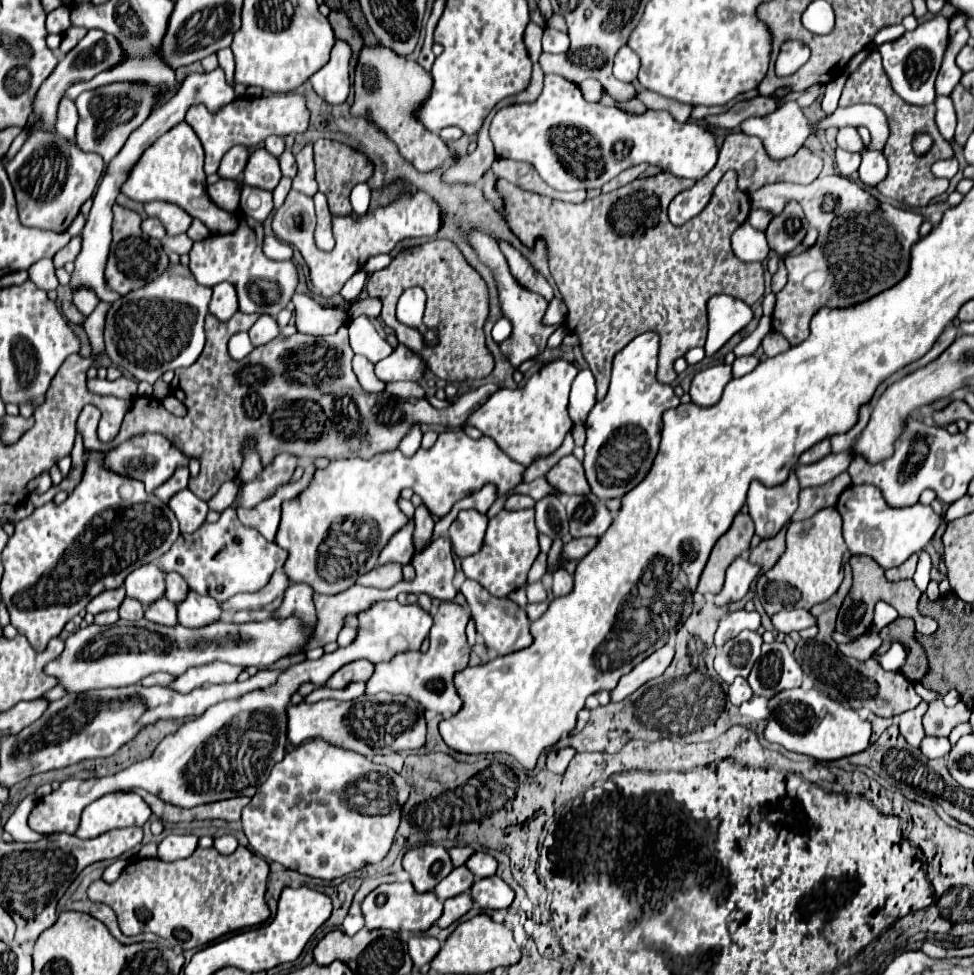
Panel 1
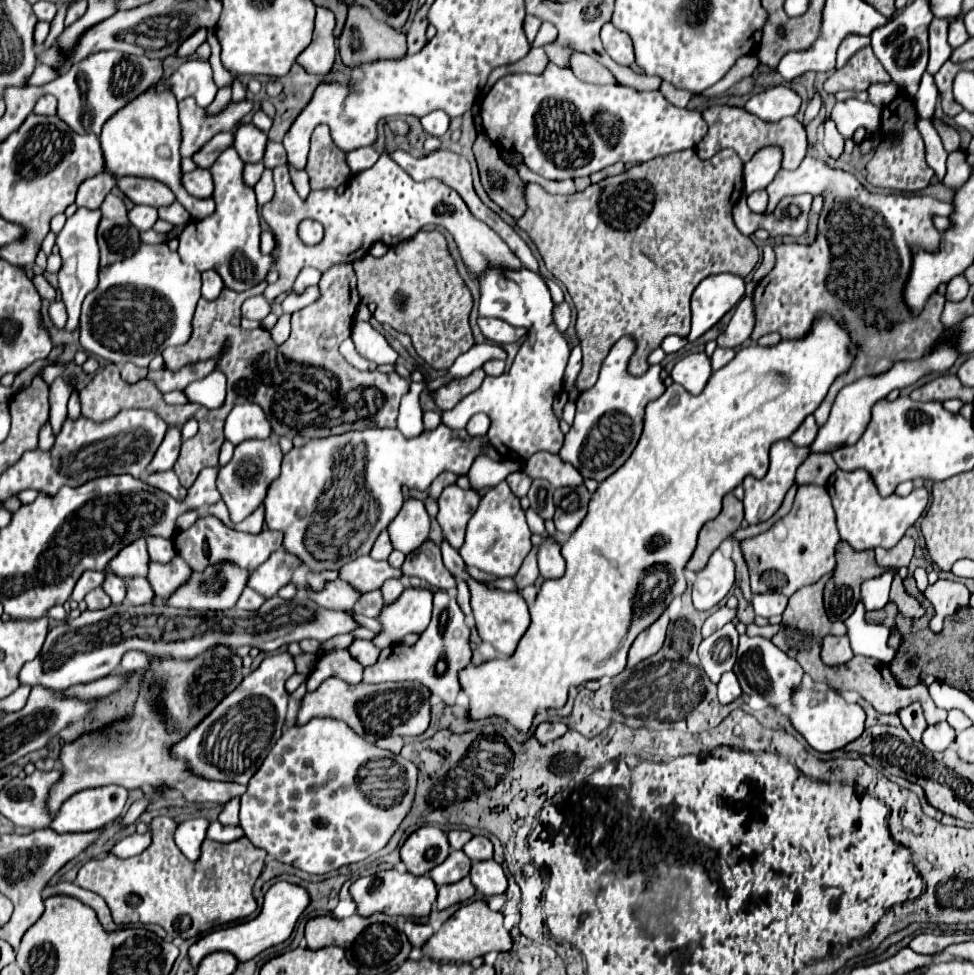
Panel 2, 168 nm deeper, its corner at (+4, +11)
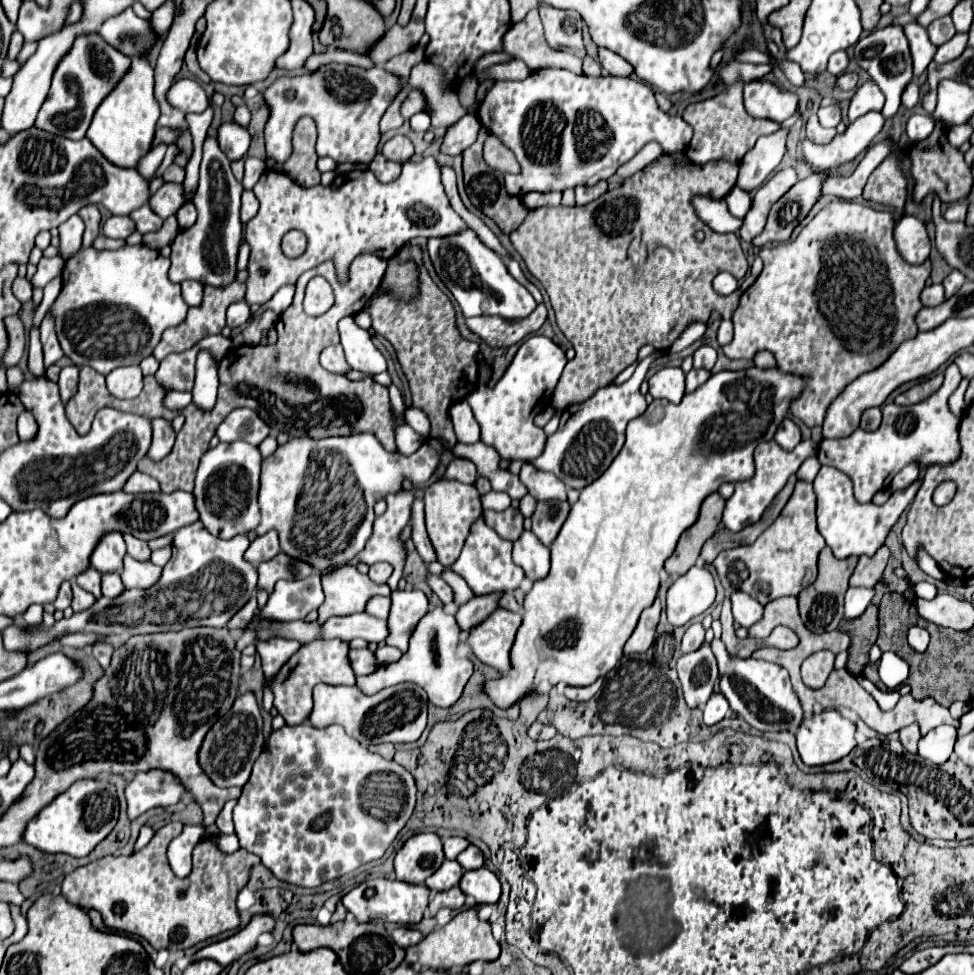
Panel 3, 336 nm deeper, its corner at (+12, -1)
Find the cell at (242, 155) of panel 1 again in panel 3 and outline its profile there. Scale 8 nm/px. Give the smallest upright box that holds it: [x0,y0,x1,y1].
[164,164,186,184]

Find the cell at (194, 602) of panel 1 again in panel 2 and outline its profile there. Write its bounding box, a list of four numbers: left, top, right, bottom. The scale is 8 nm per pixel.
[146,554,190,598]

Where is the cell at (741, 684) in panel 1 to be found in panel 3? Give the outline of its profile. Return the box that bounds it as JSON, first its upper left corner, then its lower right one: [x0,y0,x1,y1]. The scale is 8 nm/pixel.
[704,692,730,726]

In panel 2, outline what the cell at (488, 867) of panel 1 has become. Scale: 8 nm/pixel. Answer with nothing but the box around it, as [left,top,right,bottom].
[462,836,492,862]

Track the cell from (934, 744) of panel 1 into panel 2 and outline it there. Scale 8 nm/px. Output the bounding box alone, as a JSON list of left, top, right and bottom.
[922,722,956,752]

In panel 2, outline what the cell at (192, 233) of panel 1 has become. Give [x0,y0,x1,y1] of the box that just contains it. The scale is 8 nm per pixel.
[158,202,190,224]

